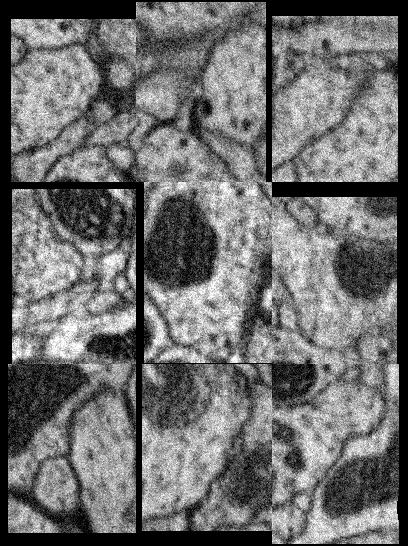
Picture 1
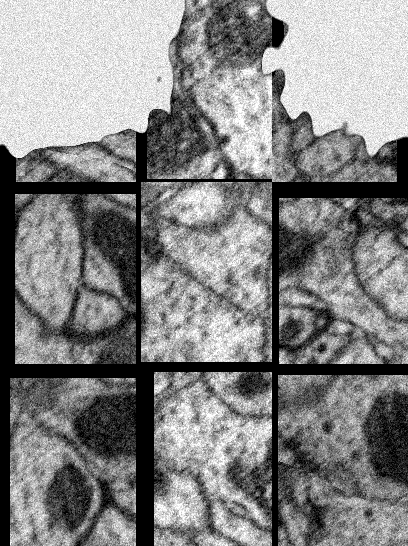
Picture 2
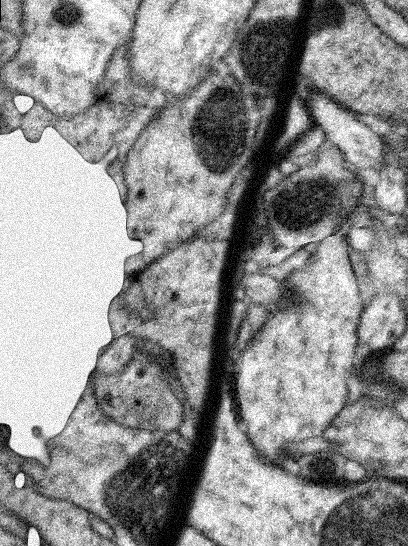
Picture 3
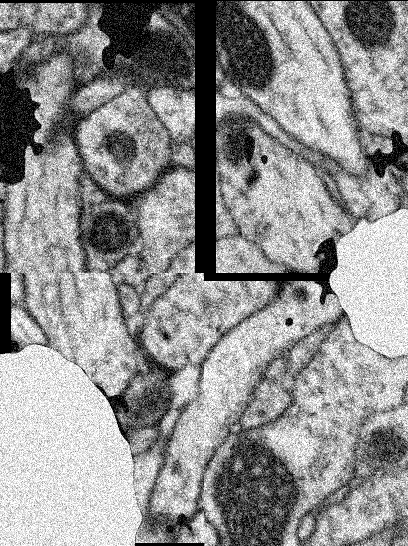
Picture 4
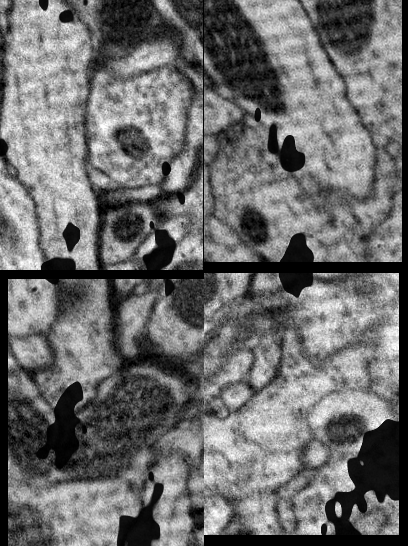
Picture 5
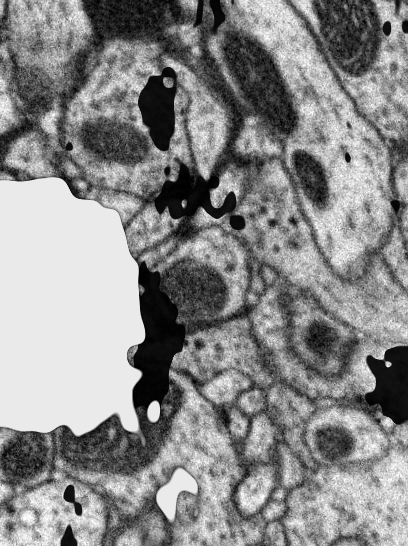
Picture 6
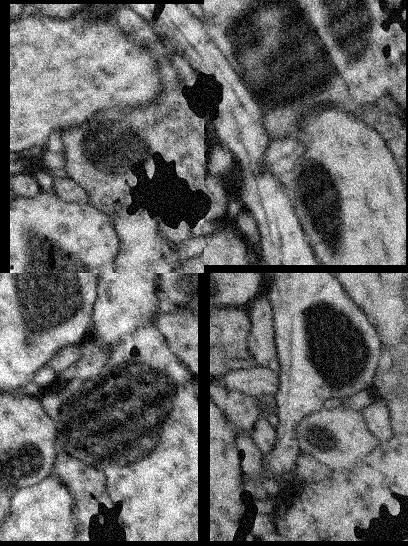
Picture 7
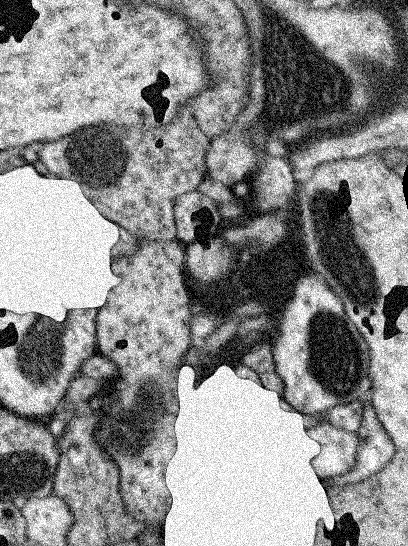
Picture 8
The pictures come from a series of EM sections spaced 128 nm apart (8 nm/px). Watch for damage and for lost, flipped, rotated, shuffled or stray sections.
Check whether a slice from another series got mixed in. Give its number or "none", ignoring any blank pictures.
none

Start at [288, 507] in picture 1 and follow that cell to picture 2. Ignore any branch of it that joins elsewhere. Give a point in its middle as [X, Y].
[242, 530]

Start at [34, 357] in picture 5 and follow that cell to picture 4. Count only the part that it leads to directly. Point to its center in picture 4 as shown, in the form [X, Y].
[21, 332]

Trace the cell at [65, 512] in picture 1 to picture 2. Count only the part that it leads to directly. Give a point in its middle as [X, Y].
[94, 314]

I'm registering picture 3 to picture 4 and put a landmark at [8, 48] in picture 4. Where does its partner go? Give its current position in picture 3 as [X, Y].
[398, 36]

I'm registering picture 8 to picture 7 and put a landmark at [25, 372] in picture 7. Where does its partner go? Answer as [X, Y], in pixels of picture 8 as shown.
[32, 377]

